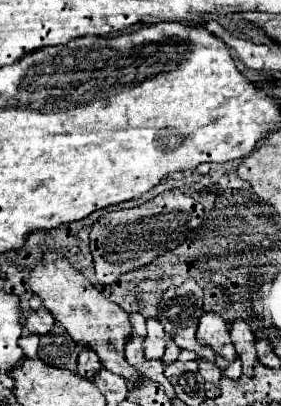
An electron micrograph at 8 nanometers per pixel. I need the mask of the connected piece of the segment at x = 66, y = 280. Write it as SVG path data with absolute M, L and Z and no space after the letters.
M46 250L42 260L36 262L34 270L30 272L28 284L32 292L40 296L46 310L68 330L74 342L92 346L98 352L104 368L108 368L110 372L120 374L128 382L138 380L140 376L138 370L134 370L124 358L124 344L126 344L126 338L132 334L128 314L116 302L106 300L100 294L100 290L94 284L90 284L80 272L76 272L66 258L62 258L54 250Z

